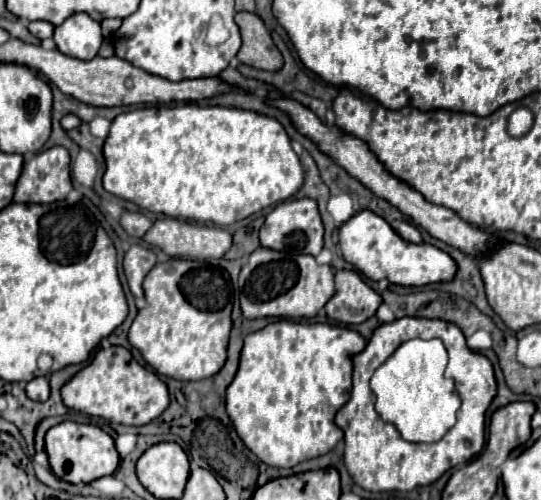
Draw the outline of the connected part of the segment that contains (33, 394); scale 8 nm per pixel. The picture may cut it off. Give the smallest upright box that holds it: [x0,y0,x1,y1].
[25,377,49,401]

